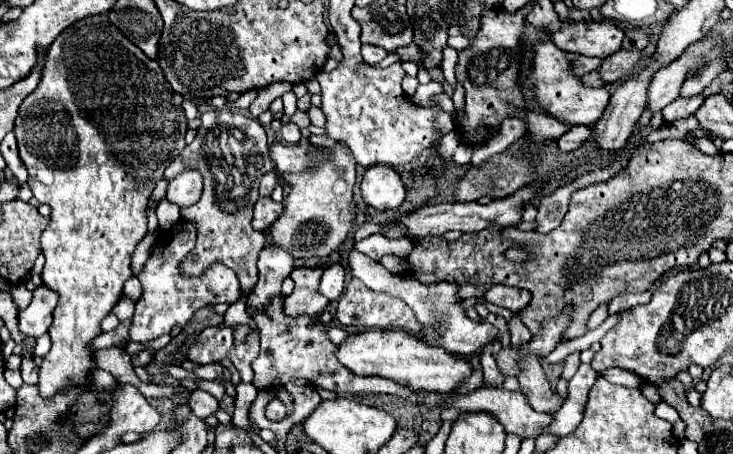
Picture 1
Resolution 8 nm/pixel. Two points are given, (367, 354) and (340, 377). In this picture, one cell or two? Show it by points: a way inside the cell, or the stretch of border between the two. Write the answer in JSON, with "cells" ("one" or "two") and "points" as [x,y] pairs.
{"cells":"two","points":[[338,346],[335,357],[351,373],[362,378],[385,378],[390,380],[390,382],[398,383],[398,386],[406,387],[412,392]]}

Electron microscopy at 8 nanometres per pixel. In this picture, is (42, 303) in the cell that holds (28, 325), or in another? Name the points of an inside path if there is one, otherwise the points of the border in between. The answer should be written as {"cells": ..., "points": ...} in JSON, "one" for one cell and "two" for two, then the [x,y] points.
{"cells":"one","points":[[28,316]]}

